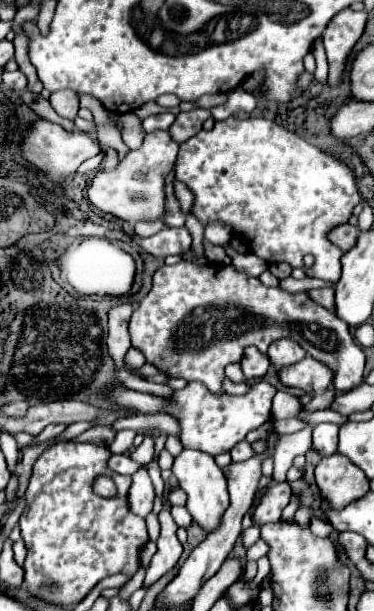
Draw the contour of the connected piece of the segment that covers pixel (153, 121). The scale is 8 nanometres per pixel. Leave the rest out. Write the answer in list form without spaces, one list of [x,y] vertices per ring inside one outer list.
[[[171,112],[149,116],[149,118],[143,120],[143,128],[145,128],[145,132],[149,132],[149,130],[169,130],[173,120],[175,120],[175,116]]]

